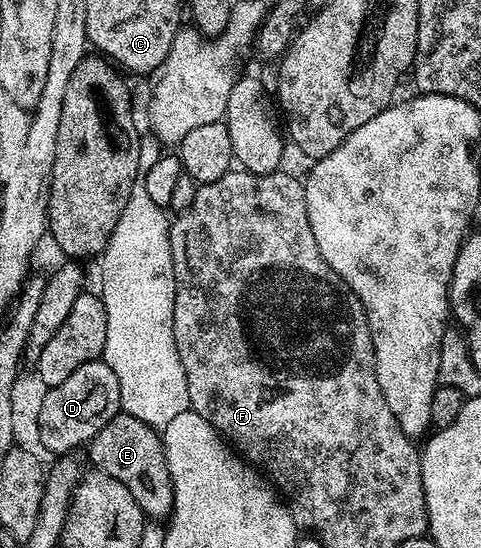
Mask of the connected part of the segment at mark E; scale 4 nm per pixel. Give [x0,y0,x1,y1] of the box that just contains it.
[88,412,174,520]

